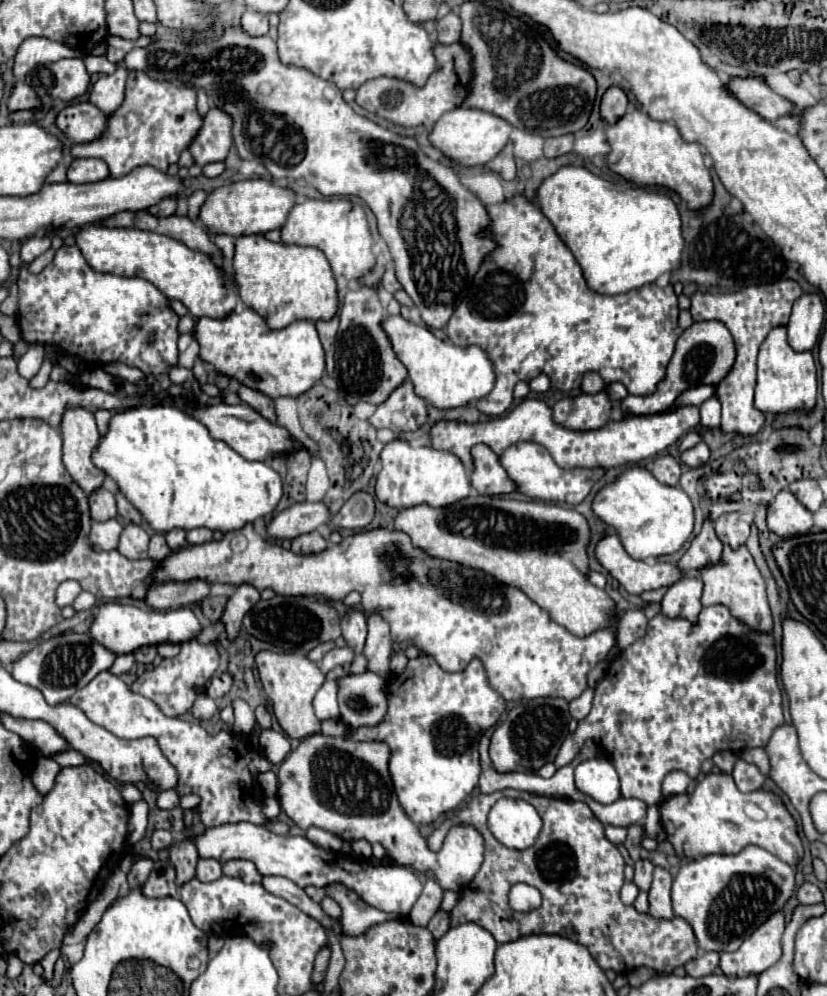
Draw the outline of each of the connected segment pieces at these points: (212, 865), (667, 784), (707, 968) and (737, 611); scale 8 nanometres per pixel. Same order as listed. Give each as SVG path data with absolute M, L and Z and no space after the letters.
M199 858L199 862L197 862L197 878L201 880L201 882L213 882L213 880L217 880L217 878L221 878L221 864L217 862L217 860L213 860L213 858Z
M669 772L663 780L663 788L661 788L661 800L665 800L665 796L675 796L677 792L687 792L691 784L691 778L685 772Z
M707 952L691 962L685 964L685 970L689 976L693 978L701 978L701 976L707 976L707 974L713 974L719 966L719 952Z
M729 546L723 548L723 556L719 564L701 568L699 576L703 580L703 596L701 602L705 606L711 604L725 604L735 618L745 622L747 626L761 630L761 632L771 632L773 630L773 620L771 620L771 610L767 602L767 592L765 592L765 580L761 572L757 570L753 556L749 550L743 546L739 550L731 550Z

